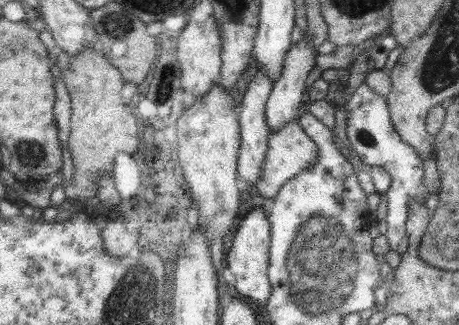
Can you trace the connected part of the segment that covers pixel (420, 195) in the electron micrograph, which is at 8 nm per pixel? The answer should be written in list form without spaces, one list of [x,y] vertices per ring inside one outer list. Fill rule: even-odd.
[[[364,81],[354,89],[354,93],[345,101],[346,133],[348,141],[357,153],[358,159],[364,166],[378,166],[384,168],[391,177],[391,183],[386,194],[386,233],[373,239],[372,251],[377,255],[385,255],[388,251],[396,251],[402,255],[409,247],[409,237],[406,233],[406,220],[408,220],[408,202],[416,200],[425,204],[430,193],[424,182],[424,164],[417,152],[402,141],[398,131],[392,125],[391,113],[386,99],[376,96]]]

